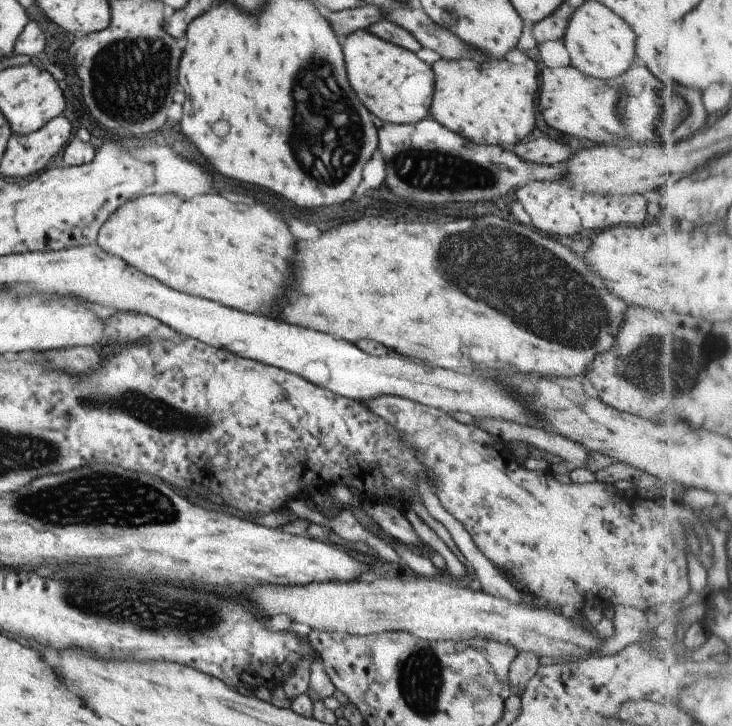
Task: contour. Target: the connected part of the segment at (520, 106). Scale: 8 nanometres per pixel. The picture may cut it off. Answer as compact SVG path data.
M532 56L523 63L513 64L500 58L498 61L474 61L471 59L451 59L439 58L437 62L431 64L434 74L432 99L429 105L429 116L435 118L442 127L451 130L455 134L467 138L474 143L484 145L515 144L517 140L522 142L529 138L533 130L533 100L537 94L537 72Z

